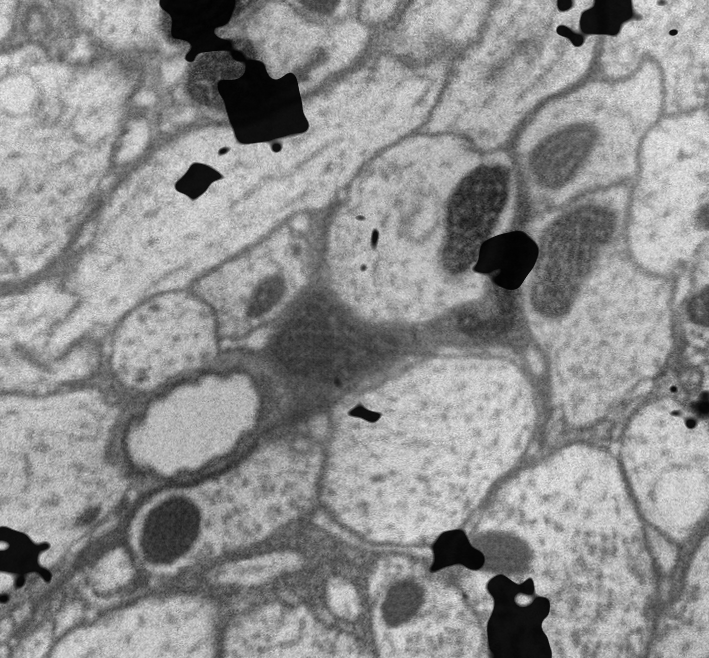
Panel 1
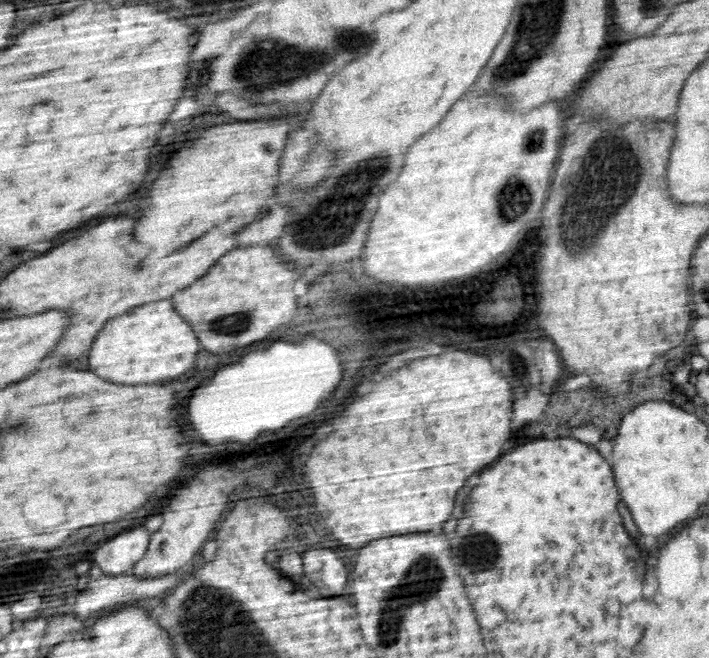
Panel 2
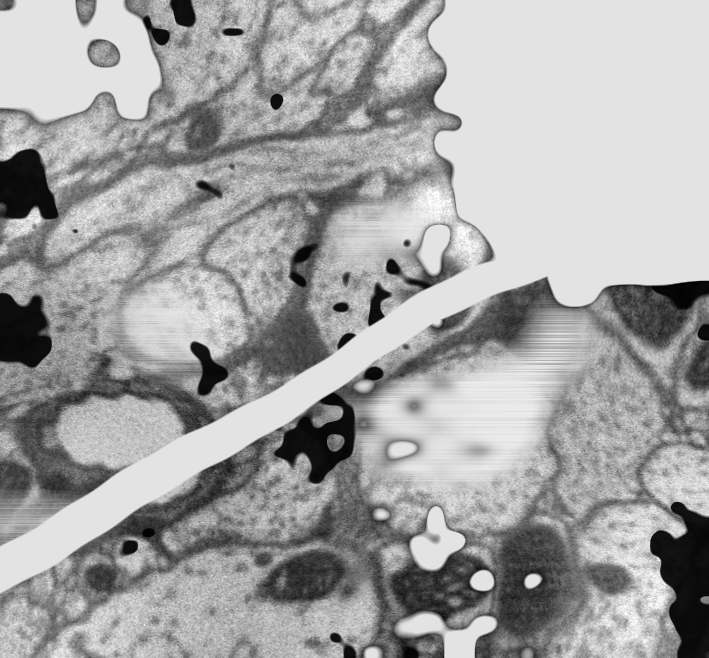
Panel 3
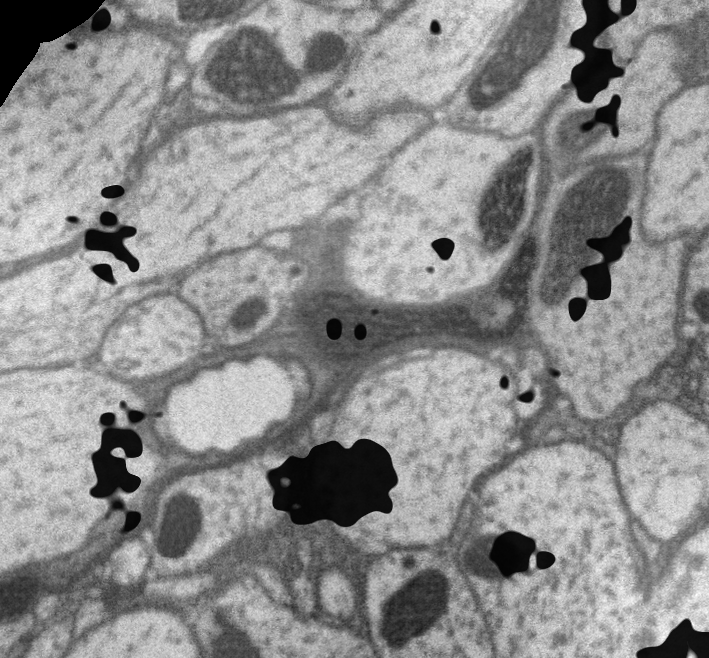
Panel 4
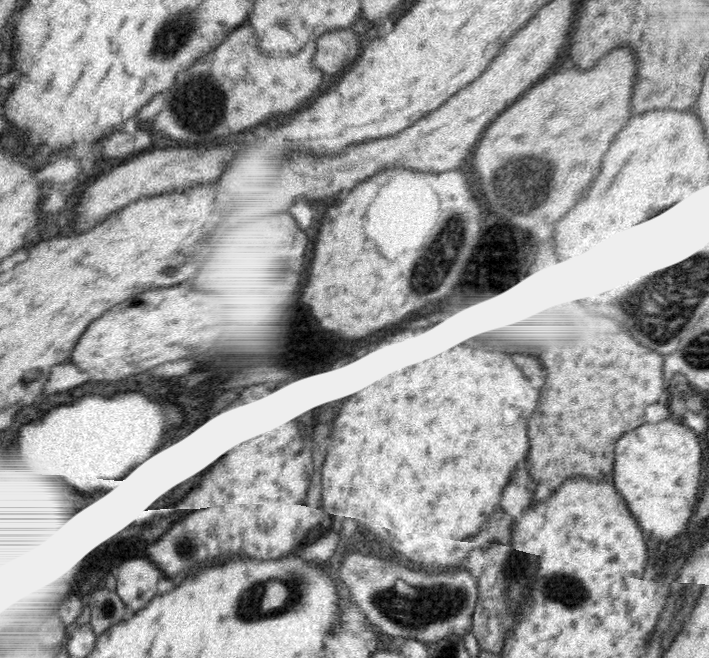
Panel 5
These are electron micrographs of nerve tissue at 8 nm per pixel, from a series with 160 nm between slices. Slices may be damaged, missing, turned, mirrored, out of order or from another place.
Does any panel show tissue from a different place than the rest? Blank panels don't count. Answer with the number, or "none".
none

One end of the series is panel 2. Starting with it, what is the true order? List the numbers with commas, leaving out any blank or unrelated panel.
2, 4, 1, 5, 3

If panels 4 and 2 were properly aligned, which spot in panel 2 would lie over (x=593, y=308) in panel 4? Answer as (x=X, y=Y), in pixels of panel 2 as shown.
(x=599, y=308)

